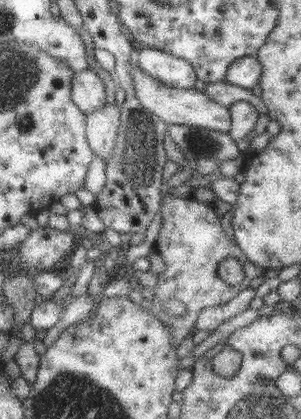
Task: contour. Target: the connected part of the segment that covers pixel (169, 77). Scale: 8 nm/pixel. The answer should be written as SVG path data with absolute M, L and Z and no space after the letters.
M155 47L139 48L139 67L163 83L177 88L194 89L198 73L191 61Z

